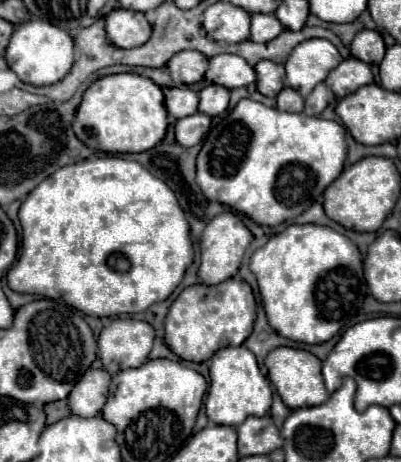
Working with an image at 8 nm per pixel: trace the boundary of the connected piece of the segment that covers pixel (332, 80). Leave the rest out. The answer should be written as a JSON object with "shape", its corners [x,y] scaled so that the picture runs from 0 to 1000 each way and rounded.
{"shape":[[[893,126],[853,130],[813,169],[813,186],[843,208],[858,212],[878,203],[888,190],[928,177],[928,152],[913,134],[893,134]]]}

